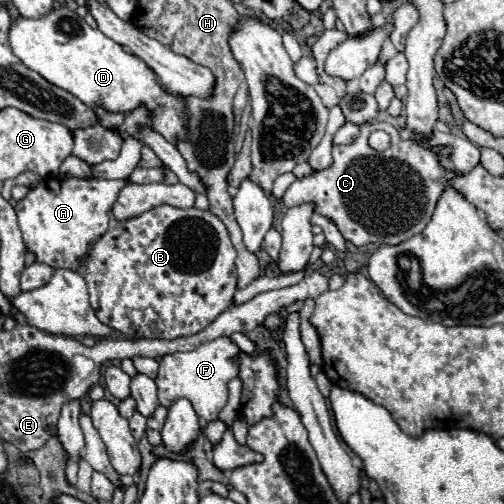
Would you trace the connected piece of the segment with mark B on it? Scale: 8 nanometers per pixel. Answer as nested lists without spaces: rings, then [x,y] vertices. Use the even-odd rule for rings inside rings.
[[[158,206],[152,208],[136,218],[130,220],[122,220],[122,222],[112,222],[110,230],[94,244],[94,248],[90,248],[88,256],[86,256],[86,272],[84,272],[84,280],[88,284],[88,292],[90,292],[90,306],[96,312],[98,320],[106,326],[110,326],[112,330],[128,336],[128,338],[162,338],[162,340],[172,340],[172,338],[180,338],[180,336],[192,336],[198,334],[202,328],[206,328],[208,324],[212,324],[226,308],[230,308],[234,292],[236,292],[236,268],[234,268],[234,258],[236,252],[232,248],[230,236],[226,226],[222,224],[220,218],[216,218],[212,212],[204,212],[198,208],[174,208],[174,206]]]

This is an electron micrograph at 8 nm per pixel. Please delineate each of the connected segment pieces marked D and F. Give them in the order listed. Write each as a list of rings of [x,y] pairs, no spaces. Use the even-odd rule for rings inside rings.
[[[58,6],[40,18],[20,16],[10,26],[10,48],[26,68],[38,72],[50,84],[74,94],[84,104],[102,104],[110,112],[132,112],[144,102],[152,112],[152,128],[156,132],[170,142],[186,138],[182,96],[164,92],[158,86],[154,72],[140,58],[124,52],[120,44],[106,38],[100,30],[90,28],[76,12]]]
[[[226,336],[210,340],[200,344],[192,352],[174,352],[166,354],[160,360],[158,376],[156,376],[156,386],[158,386],[158,402],[162,406],[170,406],[178,398],[188,398],[196,410],[196,414],[210,422],[216,420],[218,412],[224,408],[228,400],[228,382],[238,376],[238,364],[236,364],[236,354],[240,348]]]

